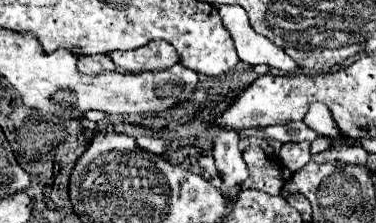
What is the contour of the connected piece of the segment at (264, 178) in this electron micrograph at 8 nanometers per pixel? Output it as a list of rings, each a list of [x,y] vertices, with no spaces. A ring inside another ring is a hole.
[[[251,145],[245,151],[245,163],[249,169],[249,179],[243,183],[243,189],[261,189],[269,195],[279,195],[285,181],[277,161],[269,159],[261,147]]]

